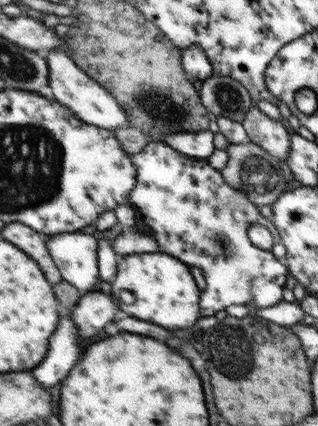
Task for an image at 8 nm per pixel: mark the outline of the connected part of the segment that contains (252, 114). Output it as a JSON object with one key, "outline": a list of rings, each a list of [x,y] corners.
{"outline":[[[253,104],[246,110],[241,121],[248,141],[259,145],[268,152],[276,161],[286,161],[288,147],[288,133],[280,125],[280,119],[270,119]]]}

